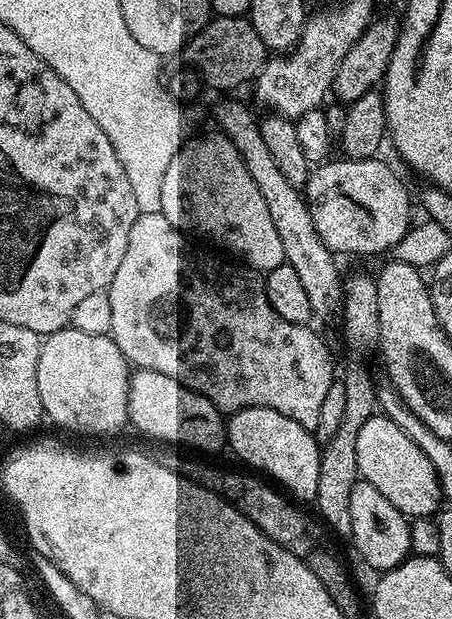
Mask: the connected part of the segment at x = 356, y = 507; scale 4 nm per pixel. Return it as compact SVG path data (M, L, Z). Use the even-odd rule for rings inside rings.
M359 480L351 488L351 541L357 545L361 558L376 572L395 568L411 554L410 519L406 518L375 484Z

